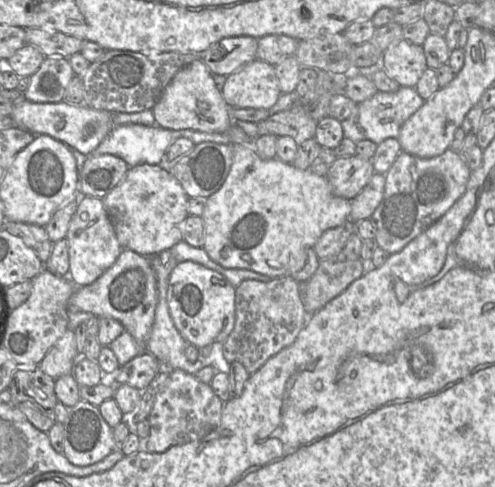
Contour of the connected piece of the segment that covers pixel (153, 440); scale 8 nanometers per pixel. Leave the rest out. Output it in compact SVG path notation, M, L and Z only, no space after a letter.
M169 370L167 382L158 393L147 418L150 434L143 440L142 449L149 452L165 452L174 446L192 442L217 427L222 416L225 402L214 393L210 384L183 370Z

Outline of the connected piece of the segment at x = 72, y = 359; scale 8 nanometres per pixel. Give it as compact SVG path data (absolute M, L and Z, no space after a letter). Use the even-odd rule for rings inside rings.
M67 329L47 352L39 367L47 375L56 379L66 374L72 374L77 360L75 334L73 330Z

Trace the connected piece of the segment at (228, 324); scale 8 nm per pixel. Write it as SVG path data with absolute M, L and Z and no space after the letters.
M183 261L172 270L167 291L167 304L171 318L181 336L197 348L211 345L214 342L223 343L235 326L236 287L219 272L209 269L193 261Z

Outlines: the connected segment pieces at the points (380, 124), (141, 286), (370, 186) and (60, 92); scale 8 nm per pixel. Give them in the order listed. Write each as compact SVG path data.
M401 87L396 92L378 91L375 95L358 104L357 111L341 122L344 137L355 143L371 140L377 145L387 138L398 138L400 129L421 106L425 100L413 87Z
M122 249L114 264L92 284L76 287L69 303L70 311L83 311L119 321L125 331L146 351L158 305L158 286L151 258L130 249Z
M375 172L361 192L351 200L350 220L359 223L372 217L384 195L385 175Z
M45 57L38 70L30 76L30 85L23 98L36 103L64 101L65 90L74 75L68 58Z

